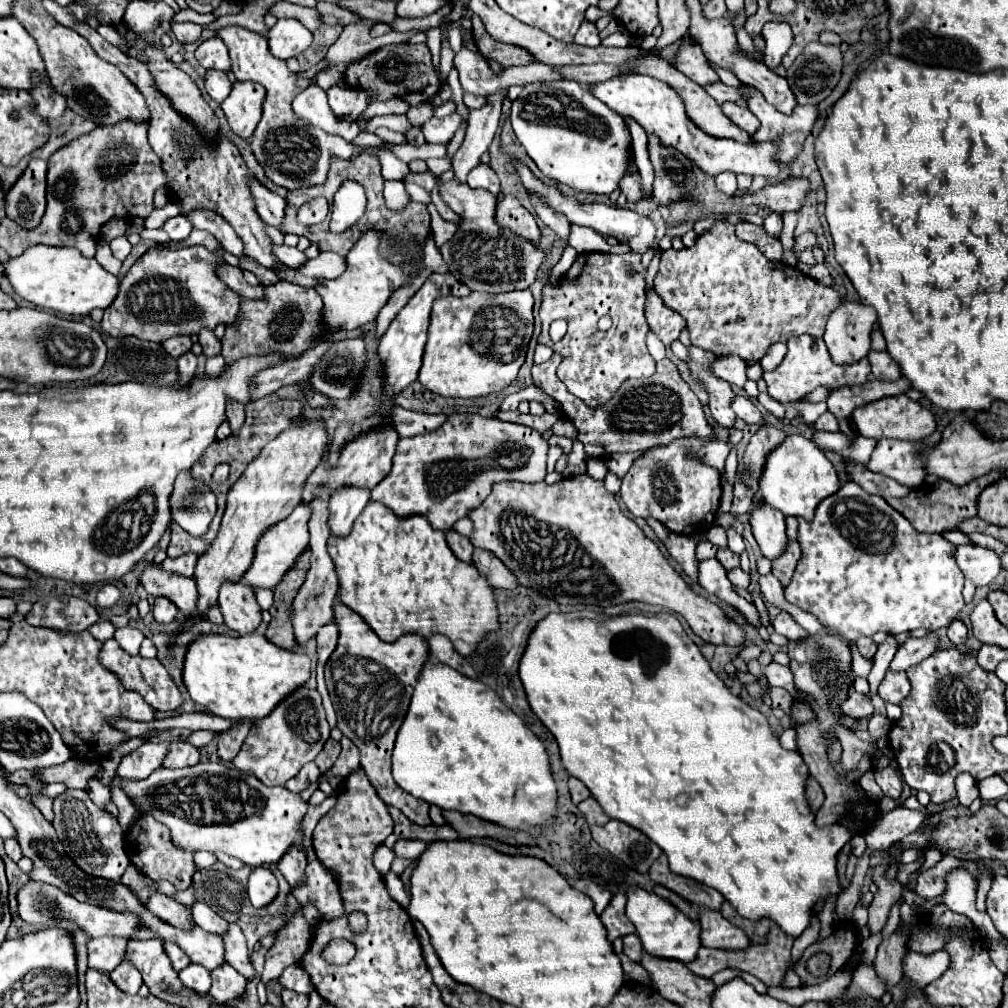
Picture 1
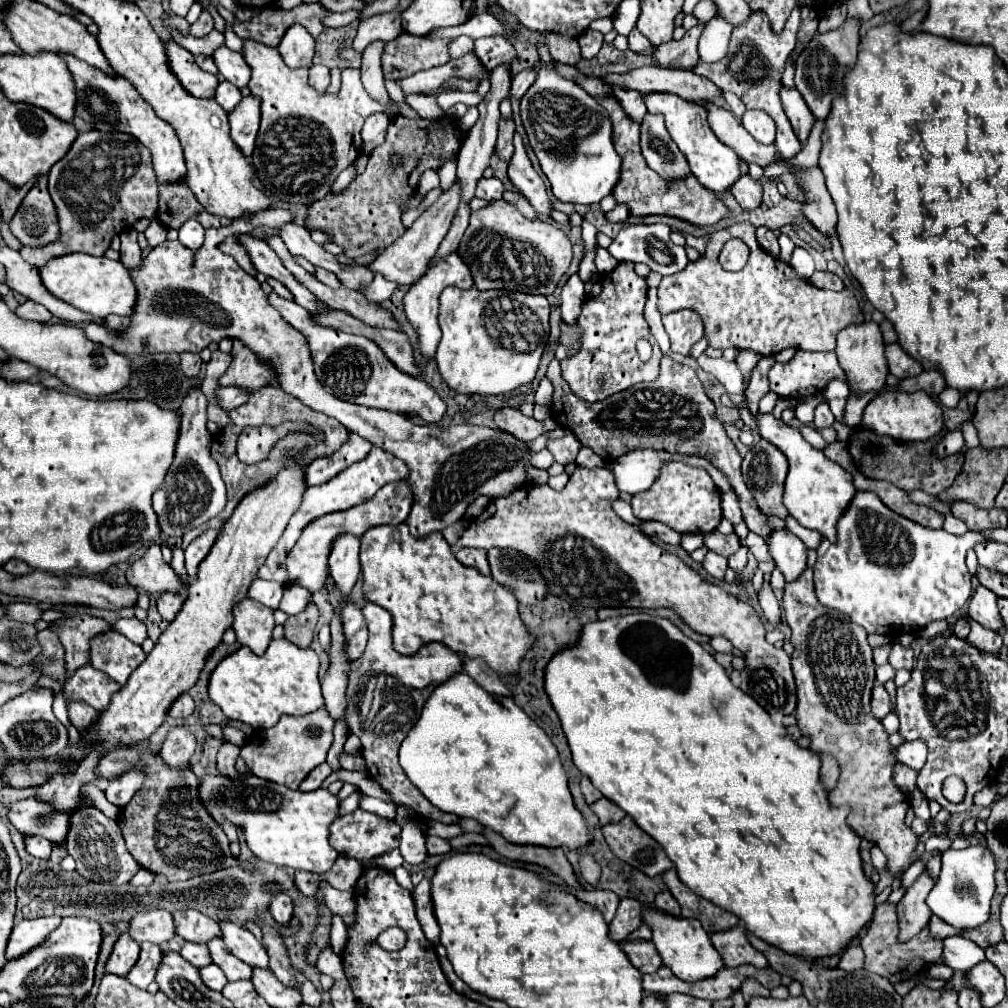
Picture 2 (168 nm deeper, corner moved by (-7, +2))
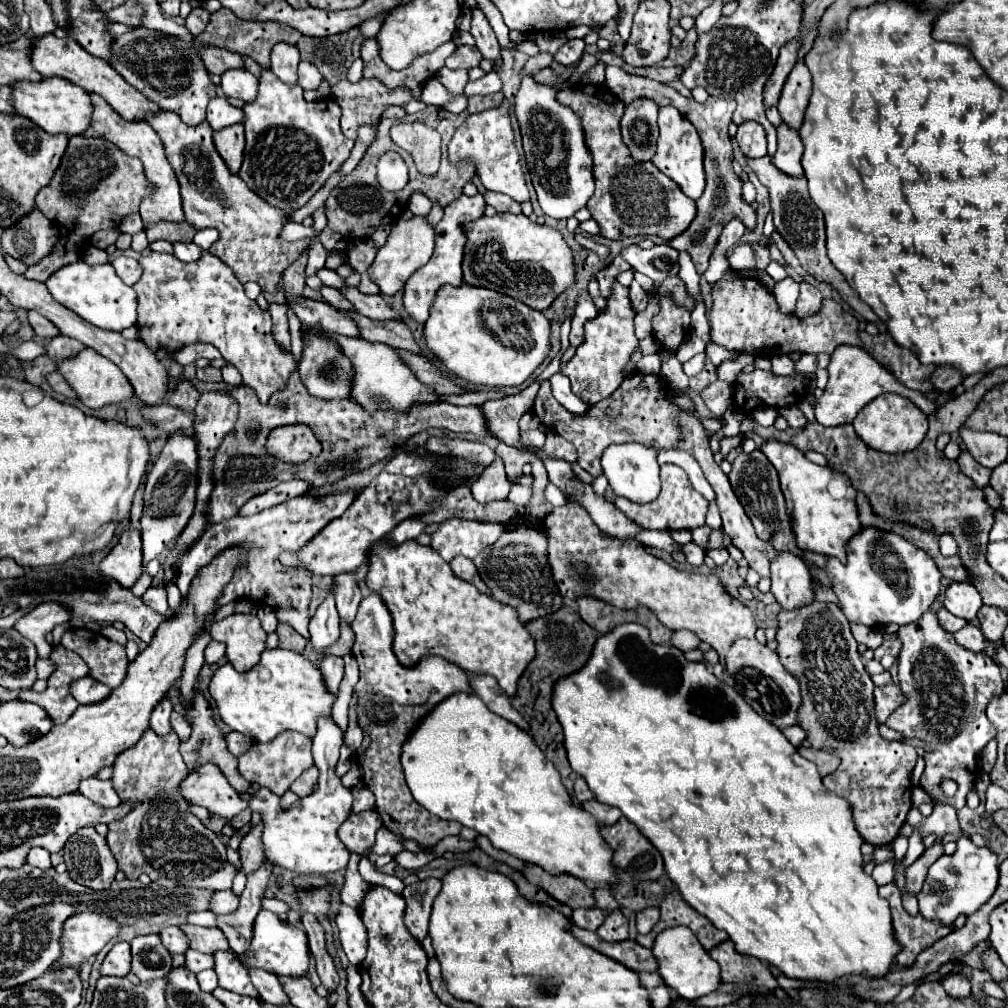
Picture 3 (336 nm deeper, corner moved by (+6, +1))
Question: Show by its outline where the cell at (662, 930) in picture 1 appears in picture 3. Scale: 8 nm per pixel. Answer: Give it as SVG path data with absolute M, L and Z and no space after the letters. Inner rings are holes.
M686 926L662 930L656 936L652 954L658 962L658 974L664 978L664 982L668 986L672 986L686 1000L706 996L706 994L714 992L720 984L720 966L710 958L710 954L700 946L700 942L692 934L692 930L688 930Z

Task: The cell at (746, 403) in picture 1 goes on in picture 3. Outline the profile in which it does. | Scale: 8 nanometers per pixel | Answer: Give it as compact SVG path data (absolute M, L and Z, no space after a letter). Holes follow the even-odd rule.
M764 440L760 450L766 454L766 458L772 462L772 466L778 470L780 476L780 486L786 498L786 510L792 518L792 528L796 534L796 544L800 550L812 550L816 554L824 556L836 556L842 562L846 560L846 550L844 544L860 532L860 520L856 512L856 490L848 482L848 478L830 466L818 466L806 460L806 456L792 444L780 442L780 440ZM842 478L846 484L844 496L836 498L830 492L830 486L834 480Z

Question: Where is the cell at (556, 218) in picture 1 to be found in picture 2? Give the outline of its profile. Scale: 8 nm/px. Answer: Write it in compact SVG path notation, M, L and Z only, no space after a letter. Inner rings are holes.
M515 133L513 145L515 145L515 153L513 153L513 159L509 161L507 177L529 199L529 203L533 205L533 209L537 211L537 215L547 217L553 207L551 207L551 201L547 197L545 183L539 177L539 173L533 169L519 133Z

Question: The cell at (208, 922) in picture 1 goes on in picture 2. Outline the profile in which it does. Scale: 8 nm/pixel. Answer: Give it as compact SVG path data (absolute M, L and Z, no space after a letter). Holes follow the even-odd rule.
M219 923L219 925L223 929L223 941L235 957L239 957L251 967L269 969L269 957L253 933L249 933L237 923Z

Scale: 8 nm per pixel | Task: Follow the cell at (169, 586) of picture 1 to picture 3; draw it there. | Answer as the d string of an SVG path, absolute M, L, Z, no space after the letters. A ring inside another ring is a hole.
M138 530L122 532L120 542L100 562L100 570L108 578L116 578L116 582L120 582L120 586L132 588L144 574L140 532Z

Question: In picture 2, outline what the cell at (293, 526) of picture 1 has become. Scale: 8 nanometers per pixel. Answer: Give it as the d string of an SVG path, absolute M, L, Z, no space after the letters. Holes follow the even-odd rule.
M391 481L385 487L381 487L377 491L377 495L361 505L355 505L353 509L347 509L345 513L329 513L329 517L319 517L317 521L313 521L313 525L307 525L307 529L303 529L299 541L295 543L293 551L287 557L287 571L289 571L289 581L303 585L305 589L319 591L327 579L329 579L329 553L333 547L333 541L339 535L351 533L355 537L363 537L363 533L371 527L379 527L379 525L399 525L405 523L409 511L413 505L413 491L411 485L407 481Z

